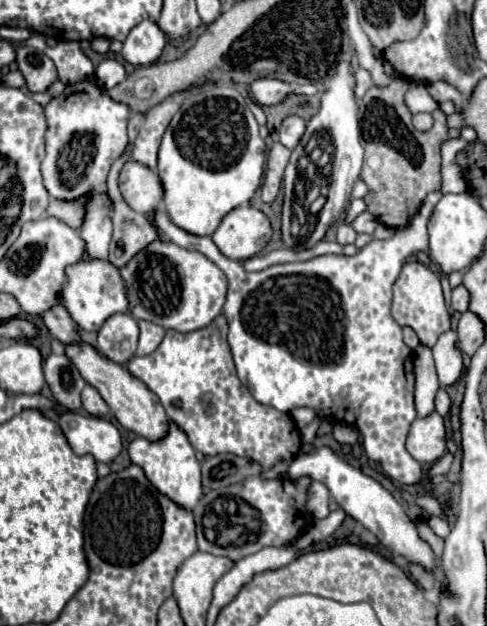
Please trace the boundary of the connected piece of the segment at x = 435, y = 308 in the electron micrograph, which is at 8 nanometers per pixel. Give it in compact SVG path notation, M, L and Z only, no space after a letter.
M407 261L403 265L403 271L393 285L393 311L391 311L391 315L397 321L397 325L411 327L417 333L419 341L427 347L433 347L437 337L441 333L449 331L449 313L445 307L441 281L427 265L417 263L417 261Z

